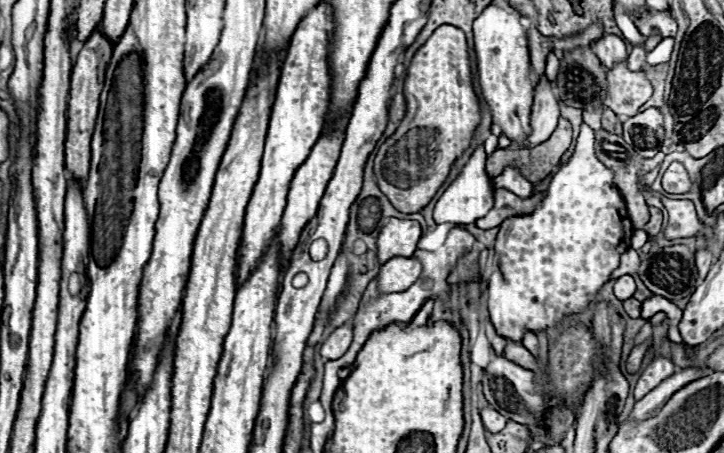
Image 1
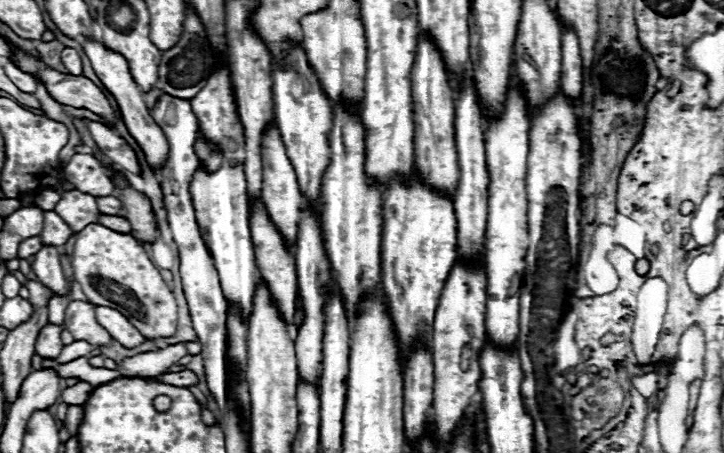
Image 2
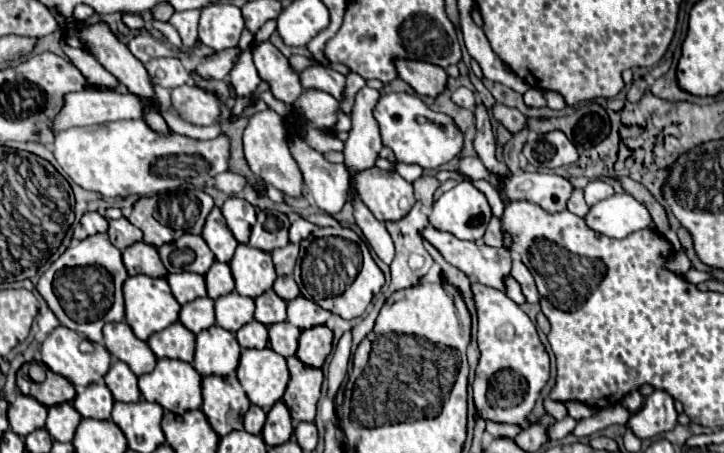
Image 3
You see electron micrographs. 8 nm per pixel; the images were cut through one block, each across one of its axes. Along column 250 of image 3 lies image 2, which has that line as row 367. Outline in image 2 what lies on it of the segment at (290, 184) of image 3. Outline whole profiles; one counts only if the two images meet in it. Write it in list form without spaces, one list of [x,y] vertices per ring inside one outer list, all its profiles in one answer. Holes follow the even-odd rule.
[[[172,344],[172,346],[166,346],[156,352],[144,352],[144,354],[132,356],[132,358],[124,358],[116,370],[120,372],[120,376],[152,378],[152,376],[166,374],[168,368],[186,354],[188,352],[186,352],[184,344]]]

